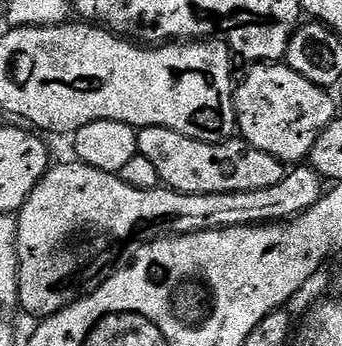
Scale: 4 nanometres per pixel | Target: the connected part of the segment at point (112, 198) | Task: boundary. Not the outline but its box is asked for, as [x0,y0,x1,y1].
[16,161,326,321]

